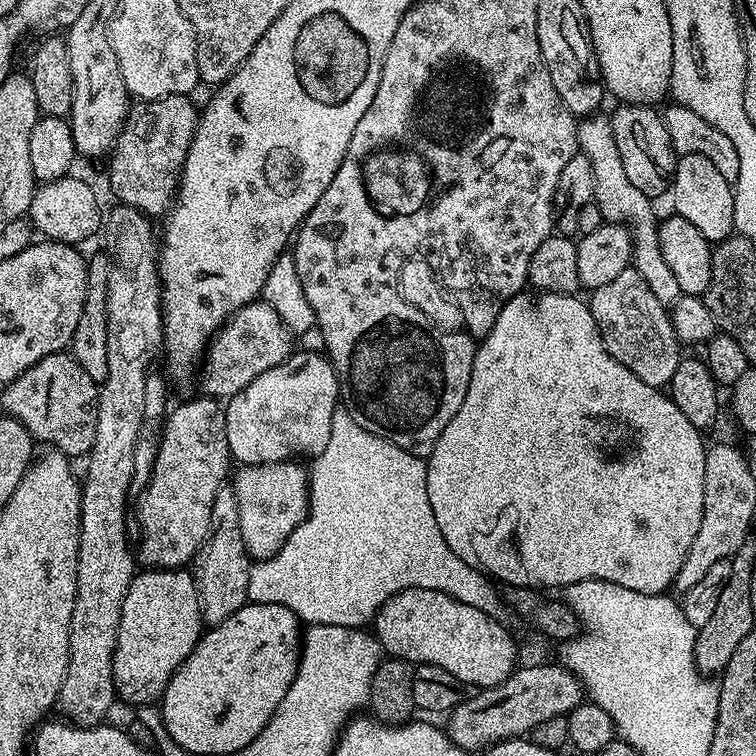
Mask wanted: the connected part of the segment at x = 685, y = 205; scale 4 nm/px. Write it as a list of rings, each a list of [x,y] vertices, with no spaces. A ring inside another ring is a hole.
[[[686,154],[676,161],[676,173],[672,179],[670,197],[671,211],[686,218],[698,229],[698,234],[709,242],[725,240],[733,235],[734,222],[734,185],[722,178],[722,173],[710,163],[710,158],[702,154]]]

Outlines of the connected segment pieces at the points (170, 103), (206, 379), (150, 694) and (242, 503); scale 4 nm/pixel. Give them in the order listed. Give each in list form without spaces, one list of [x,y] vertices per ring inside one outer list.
[[[191,95],[167,96],[161,100],[149,103],[147,107],[136,106],[128,113],[116,146],[110,153],[108,164],[108,180],[112,183],[112,192],[120,199],[121,205],[136,208],[149,218],[163,217],[171,209],[178,196],[180,173],[184,171],[186,156],[196,137],[197,113],[192,113]]]
[[[253,302],[242,306],[224,321],[224,327],[212,338],[208,351],[202,361],[200,388],[208,398],[230,398],[238,394],[258,374],[266,374],[274,366],[287,360],[294,351],[293,333],[278,318],[269,304]]]
[[[150,568],[137,571],[130,582],[126,602],[122,602],[122,618],[118,622],[118,642],[114,646],[114,682],[117,697],[132,704],[131,706],[159,701],[170,678],[178,670],[178,666],[186,662],[205,628],[196,578],[191,571],[184,568]]]
[[[283,460],[273,464],[246,464],[239,469],[234,487],[238,498],[238,518],[242,530],[242,542],[246,546],[249,557],[253,561],[265,560],[274,554],[294,534],[294,530],[308,517],[308,504],[310,501],[310,472],[300,462]]]

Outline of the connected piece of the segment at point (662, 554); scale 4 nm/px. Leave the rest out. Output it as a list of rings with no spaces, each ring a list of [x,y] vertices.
[[[557,292],[532,294],[536,296],[526,295],[516,295],[512,300],[506,302],[502,314],[498,314],[498,322],[494,322],[494,330],[490,330],[490,334],[477,343],[476,357],[474,358],[474,366],[472,367],[470,386],[466,390],[466,398],[462,398],[462,406],[458,406],[458,414],[454,414],[454,418],[450,418],[446,430],[442,430],[438,442],[432,447],[431,454],[426,458],[428,466],[426,490],[430,498],[430,510],[434,514],[434,522],[438,522],[438,530],[442,530],[442,538],[446,538],[446,546],[450,546],[450,550],[458,553],[466,563],[483,570],[489,577],[495,578],[497,581],[505,580],[505,585],[514,588],[539,586],[541,589],[557,588],[557,590],[563,590],[574,582],[605,580],[606,582],[614,582],[618,586],[626,586],[626,590],[638,590],[642,594],[667,593],[676,583],[678,570],[682,570],[682,562],[686,558],[686,554],[690,550],[690,546],[694,542],[694,538],[698,534],[700,523],[702,522],[702,506],[704,505],[704,453],[706,451],[706,443],[704,444],[703,438],[700,437],[703,436],[701,429],[695,428],[686,418],[686,414],[682,414],[682,410],[678,410],[678,406],[672,401],[671,395],[665,394],[661,389],[650,386],[646,382],[642,382],[642,378],[638,378],[638,374],[626,370],[626,366],[622,366],[622,362],[618,362],[608,353],[600,337],[598,326],[592,317],[591,307],[585,301],[583,304],[579,300],[581,298],[579,295],[563,296]]]

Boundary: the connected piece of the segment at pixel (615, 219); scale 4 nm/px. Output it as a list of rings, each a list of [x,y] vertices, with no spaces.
[[[594,114],[585,117],[576,129],[576,142],[579,151],[590,158],[595,176],[594,206],[597,207],[600,218],[607,223],[628,225],[633,233],[632,266],[646,279],[647,285],[653,291],[658,302],[670,308],[683,292],[671,273],[666,258],[662,256],[659,240],[659,225],[652,214],[653,201],[643,194],[636,186],[631,185],[626,170],[622,168],[622,158],[619,157],[618,144],[614,141],[611,119],[604,114]]]

